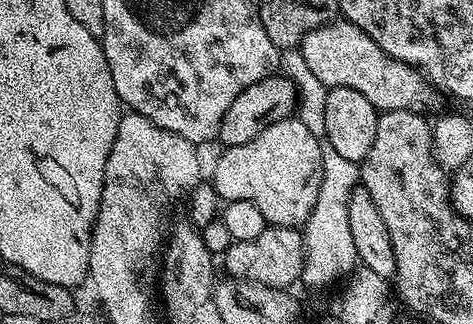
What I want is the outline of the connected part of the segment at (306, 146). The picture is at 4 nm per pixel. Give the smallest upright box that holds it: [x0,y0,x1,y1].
[211,118,323,228]

